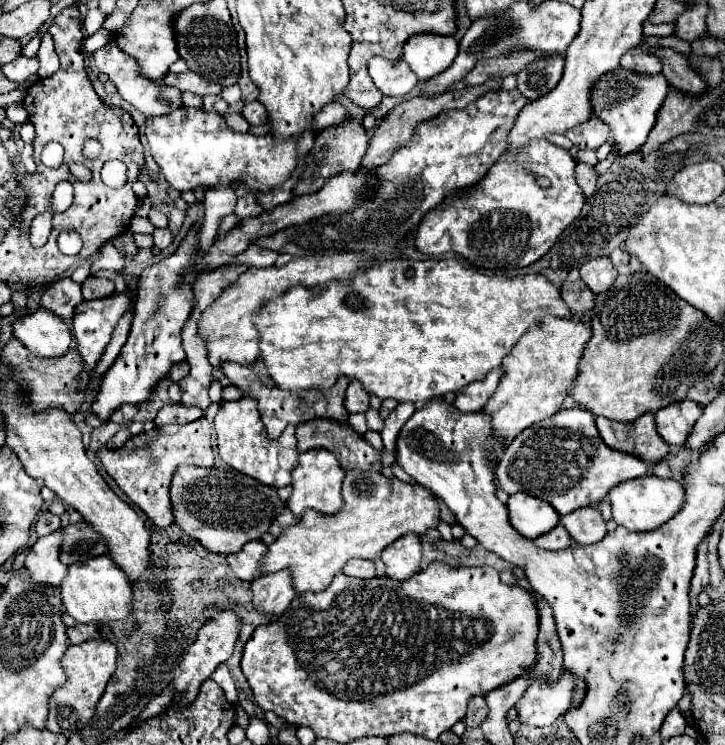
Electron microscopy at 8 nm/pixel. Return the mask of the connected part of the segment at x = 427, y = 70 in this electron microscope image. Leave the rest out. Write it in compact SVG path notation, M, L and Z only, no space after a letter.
M416 34L404 46L404 60L420 80L430 80L446 70L458 54L458 42L452 36Z

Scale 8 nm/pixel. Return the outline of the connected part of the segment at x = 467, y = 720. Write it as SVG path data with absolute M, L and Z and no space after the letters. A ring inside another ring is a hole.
M470 698L468 710L462 722L466 724L466 728L476 728L486 720L486 714L488 714L488 706L484 704L484 698Z

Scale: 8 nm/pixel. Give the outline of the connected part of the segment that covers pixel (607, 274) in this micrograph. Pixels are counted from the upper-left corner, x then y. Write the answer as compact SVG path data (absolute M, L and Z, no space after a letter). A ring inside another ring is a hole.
M594 258L580 268L580 276L594 294L608 292L618 276L610 258Z

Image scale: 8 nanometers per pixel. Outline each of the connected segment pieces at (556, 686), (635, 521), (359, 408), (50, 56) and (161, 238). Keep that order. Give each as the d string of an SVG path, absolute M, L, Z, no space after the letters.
M562 670L558 680L534 678L516 702L518 720L530 726L550 726L570 708L580 706L586 696L586 682L570 670Z
M642 476L642 478L634 478L634 480L614 486L608 492L608 502L612 506L612 518L618 526L624 526L636 532L648 532L668 522L682 508L684 488L680 482L672 478L662 480L658 476Z
M350 382L348 390L346 390L346 408L350 412L366 412L368 402L370 402L370 396L366 394L366 390L362 390L362 386L358 386L358 382Z
M48 32L42 37L37 57L39 59L37 75L41 79L50 77L60 68L60 61L55 52L54 41Z
M156 228L152 236L154 236L154 246L158 250L164 250L164 248L168 248L172 244L172 232L168 228Z

